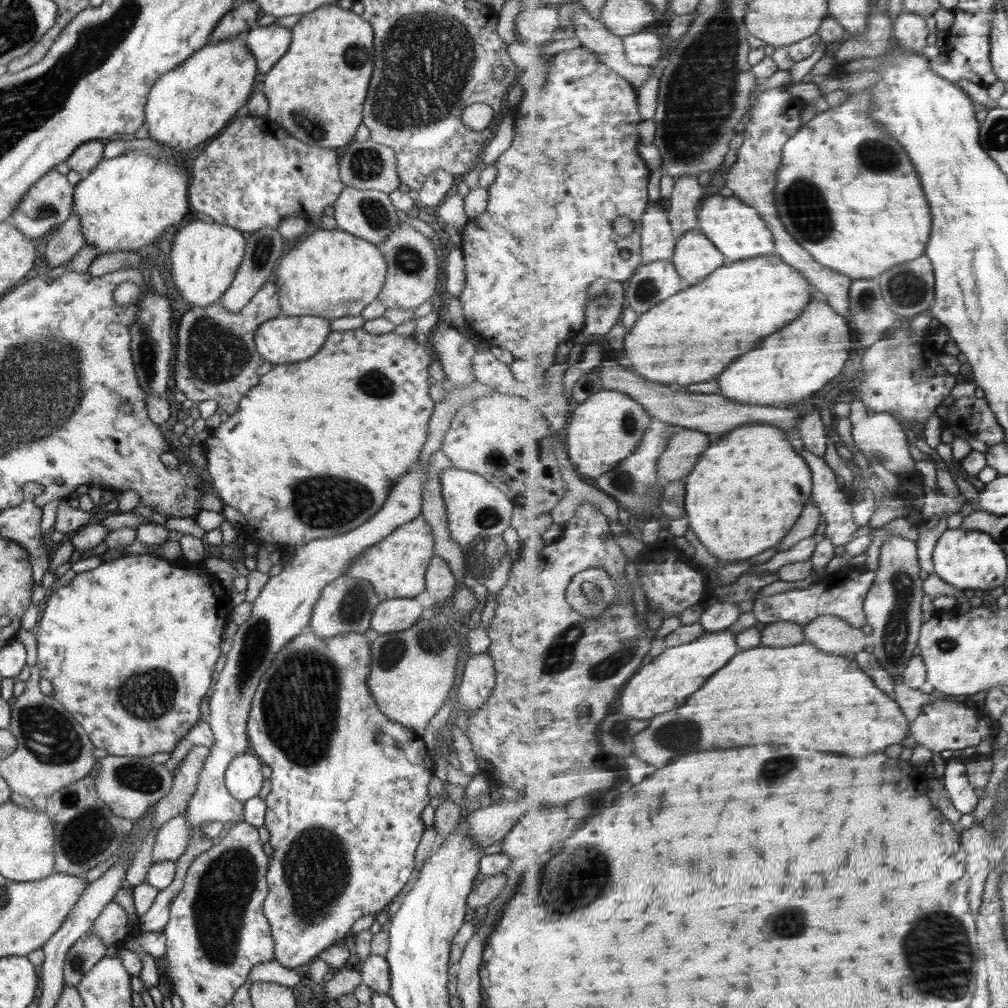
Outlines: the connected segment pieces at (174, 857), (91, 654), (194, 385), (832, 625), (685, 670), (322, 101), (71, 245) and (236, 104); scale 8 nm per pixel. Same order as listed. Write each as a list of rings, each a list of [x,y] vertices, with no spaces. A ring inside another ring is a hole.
[[[184,813],[174,816],[162,825],[155,834],[152,863],[158,861],[176,862],[188,848],[191,832]]]
[[[136,552],[131,556],[127,555],[118,560],[102,563],[94,570],[76,574],[68,586],[58,588],[53,594],[48,593],[44,600],[42,618],[34,631],[38,670],[42,678],[52,684],[52,698],[72,713],[76,722],[81,724],[87,732],[91,743],[96,748],[104,748],[108,755],[151,757],[158,752],[171,753],[176,743],[201,719],[200,703],[213,686],[215,677],[212,674],[221,653],[222,632],[227,627],[233,609],[229,592],[215,582],[212,574],[198,574],[170,563],[166,559],[160,560],[155,556]]]
[[[275,283],[263,284],[250,302],[240,312],[228,312],[220,303],[213,302],[210,306],[193,306],[184,312],[178,326],[178,348],[176,348],[176,361],[174,362],[174,384],[177,391],[184,392],[186,398],[193,400],[195,404],[202,400],[215,400],[220,411],[234,414],[239,407],[240,399],[256,386],[259,382],[259,374],[256,369],[266,361],[256,350],[254,336],[259,325],[267,320],[281,316],[279,301],[279,288]]]
[[[826,615],[805,627],[805,642],[816,644],[824,652],[844,655],[865,651],[868,633],[852,626],[845,618]]]
[[[729,629],[712,631],[690,644],[667,648],[651,663],[643,666],[622,690],[619,701],[622,708],[620,709],[626,713],[626,716],[650,720],[658,714],[672,712],[684,706],[691,696],[695,695],[710,680],[710,676],[714,676],[716,672],[726,667],[726,664],[740,653],[737,636],[738,634]]]
[[[322,5],[303,14],[291,28],[292,44],[264,78],[262,92],[270,105],[267,118],[280,124],[304,144],[340,148],[354,140],[362,124],[362,104],[366,100],[370,74],[374,70],[374,31],[372,25],[350,9]]]
[[[72,210],[70,218],[63,222],[56,231],[56,238],[46,243],[45,260],[46,266],[51,269],[65,267],[82,246],[86,239],[82,234],[81,224],[78,215]]]
[[[231,36],[218,42],[207,42],[200,50],[192,53],[184,63],[174,71],[160,76],[150,90],[145,108],[145,123],[148,136],[161,146],[167,146],[175,152],[177,158],[186,158],[188,152],[200,148],[202,142],[210,141],[236,118],[240,107],[247,105],[254,90],[254,80],[258,72],[256,59],[243,42],[243,36]]]

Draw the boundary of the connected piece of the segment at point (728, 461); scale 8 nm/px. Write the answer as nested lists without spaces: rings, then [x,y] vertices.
[[[768,423],[744,426],[726,434],[702,456],[696,472],[688,480],[688,516],[692,520],[692,528],[712,554],[726,562],[745,561],[774,548],[792,532],[794,524],[806,510],[806,504],[813,500],[814,478],[808,462],[794,450],[782,428]]]

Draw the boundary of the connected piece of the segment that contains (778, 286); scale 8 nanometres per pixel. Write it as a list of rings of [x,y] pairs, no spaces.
[[[762,255],[726,264],[704,282],[685,288],[684,292],[679,292],[672,300],[666,300],[664,304],[652,308],[652,312],[646,312],[640,322],[626,334],[625,362],[652,382],[676,387],[684,388],[698,382],[714,380],[740,356],[761,346],[766,336],[799,319],[817,295],[818,288],[799,268],[788,264],[780,255]]]

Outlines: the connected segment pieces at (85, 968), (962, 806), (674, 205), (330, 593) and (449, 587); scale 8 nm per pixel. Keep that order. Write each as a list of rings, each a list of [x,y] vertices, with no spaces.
[[[88,931],[70,947],[63,964],[65,984],[76,987],[84,973],[90,972],[106,956],[107,946],[94,933]]]
[[[947,760],[945,786],[955,808],[963,814],[974,812],[981,803],[978,789],[971,783],[967,761]]]
[[[698,175],[678,179],[673,196],[667,203],[672,226],[679,239],[687,232],[702,231],[699,212],[704,200],[705,179]]]
[[[340,576],[321,591],[320,598],[312,610],[308,628],[324,640],[351,632],[370,634],[371,617],[380,601],[380,597],[366,580]]]
[[[437,555],[432,557],[424,578],[425,590],[434,596],[438,604],[450,601],[456,591],[457,582],[454,580],[446,561]]]

